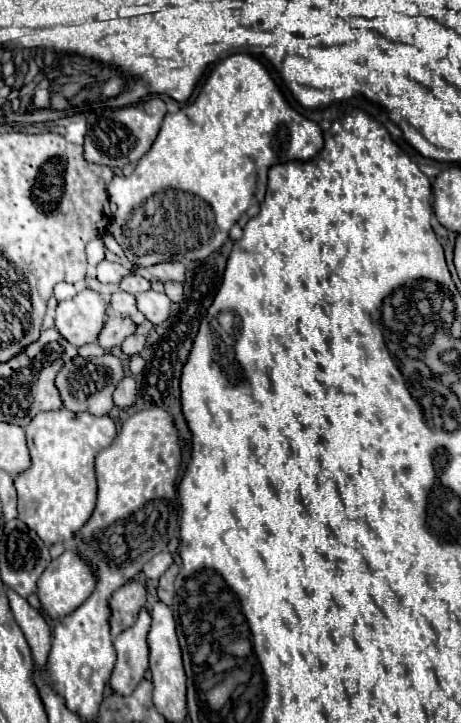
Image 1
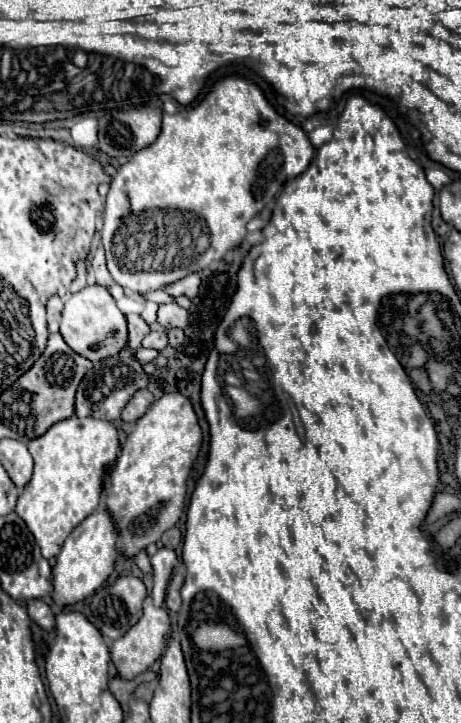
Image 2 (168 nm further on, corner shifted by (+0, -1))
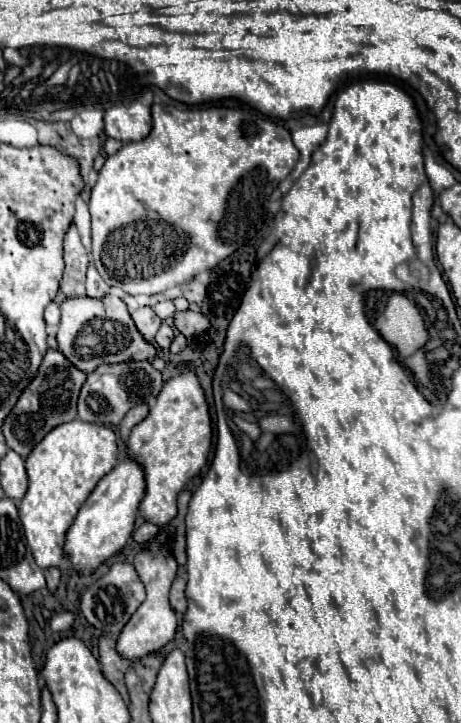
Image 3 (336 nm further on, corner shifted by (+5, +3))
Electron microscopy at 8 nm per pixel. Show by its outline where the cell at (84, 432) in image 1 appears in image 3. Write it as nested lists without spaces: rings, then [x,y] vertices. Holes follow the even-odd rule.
[[[73,420],[67,424],[61,424],[57,428],[53,428],[29,454],[29,458],[25,460],[25,468],[29,474],[29,490],[25,494],[25,498],[19,504],[19,516],[21,516],[21,524],[25,530],[25,538],[27,544],[33,552],[35,562],[39,564],[39,568],[59,568],[61,562],[65,560],[65,534],[69,530],[69,526],[73,524],[81,504],[87,500],[87,496],[91,494],[91,490],[97,486],[97,482],[111,472],[111,468],[117,464],[117,436],[111,428],[99,426],[99,424],[89,424],[83,420]]]

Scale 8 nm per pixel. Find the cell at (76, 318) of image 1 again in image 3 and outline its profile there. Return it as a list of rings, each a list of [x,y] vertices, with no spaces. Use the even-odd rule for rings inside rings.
[[[109,294],[103,300],[95,298],[67,298],[61,304],[61,324],[57,330],[57,344],[63,356],[75,364],[85,374],[91,374],[99,364],[117,364],[129,360],[153,360],[157,356],[157,348],[149,344],[139,330],[135,330],[135,322],[127,312],[125,302]]]

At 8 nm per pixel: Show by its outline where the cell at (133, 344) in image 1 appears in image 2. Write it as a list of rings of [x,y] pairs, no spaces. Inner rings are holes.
[[[150,332],[150,334],[142,340],[142,346],[144,346],[144,348],[156,348],[156,350],[162,350],[166,344],[168,344],[166,332]]]

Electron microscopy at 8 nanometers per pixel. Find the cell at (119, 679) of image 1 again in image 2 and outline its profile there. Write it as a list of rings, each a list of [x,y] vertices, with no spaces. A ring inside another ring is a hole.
[[[148,596],[144,600],[144,614],[142,618],[124,634],[120,636],[120,640],[116,640],[110,648],[112,654],[112,662],[118,670],[118,676],[124,680],[132,680],[138,674],[142,674],[144,670],[148,670],[160,656],[162,650],[166,646],[166,638],[168,638],[168,630],[170,630],[170,616],[164,608],[154,608],[152,598]]]

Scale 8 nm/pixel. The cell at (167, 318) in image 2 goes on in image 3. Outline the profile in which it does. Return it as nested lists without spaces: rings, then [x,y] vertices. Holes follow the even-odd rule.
[[[187,310],[187,312],[177,312],[175,314],[175,328],[183,336],[189,338],[189,336],[197,336],[197,334],[213,330],[213,324],[211,324],[211,320],[207,320],[207,316]]]

